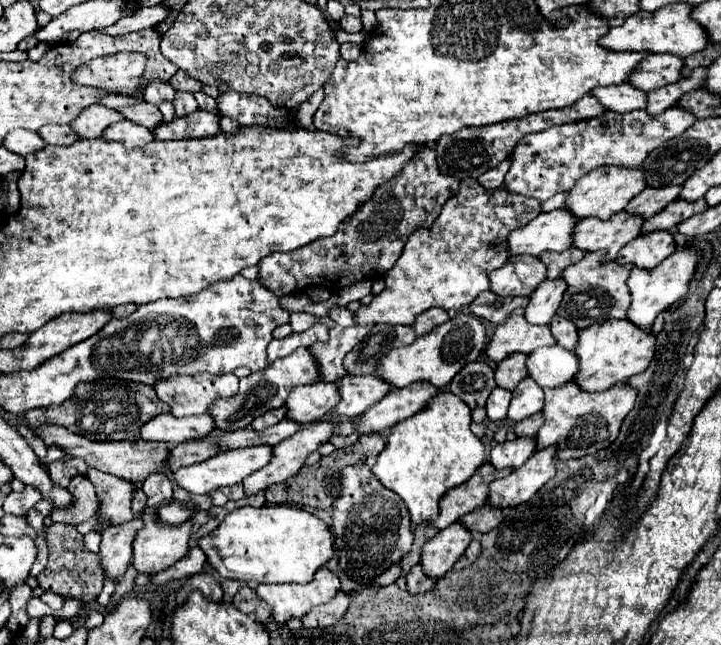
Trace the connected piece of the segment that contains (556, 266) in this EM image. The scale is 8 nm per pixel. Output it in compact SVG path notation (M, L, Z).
M571 247L571 251L563 251L563 253L547 251L547 253L539 255L539 259L547 265L547 277L549 279L557 279L557 277L561 277L561 273L563 273L563 269L567 265L577 263L583 255L585 255L585 251L579 251L579 249Z

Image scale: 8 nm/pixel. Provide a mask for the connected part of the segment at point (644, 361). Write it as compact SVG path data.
M607 319L603 323L581 329L579 343L575 347L581 365L575 379L585 391L601 391L609 385L627 381L631 375L643 373L649 367L655 355L655 343L657 339L653 337L651 329L641 329L629 319Z

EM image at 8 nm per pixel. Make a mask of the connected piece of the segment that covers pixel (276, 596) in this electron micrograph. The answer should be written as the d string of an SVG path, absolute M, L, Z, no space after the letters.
M321 567L315 573L315 579L307 585L261 583L255 587L255 591L271 605L273 619L277 623L287 623L293 617L303 617L309 609L317 605L329 603L337 595L339 587L339 577L331 573L327 567Z

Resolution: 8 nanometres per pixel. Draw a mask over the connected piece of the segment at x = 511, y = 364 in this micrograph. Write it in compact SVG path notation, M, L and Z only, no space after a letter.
M515 353L511 357L507 357L505 361L501 361L495 369L495 381L499 387L513 391L521 379L525 379L527 373L527 355L525 353Z

